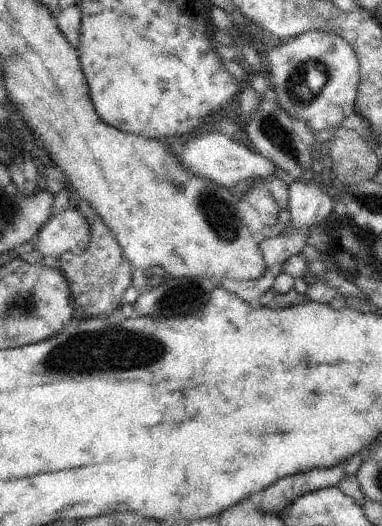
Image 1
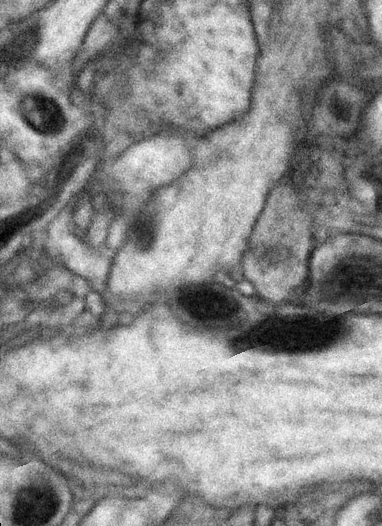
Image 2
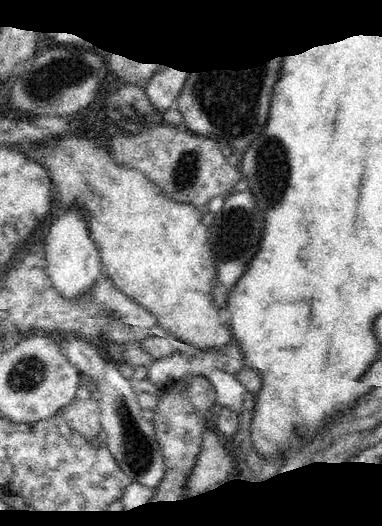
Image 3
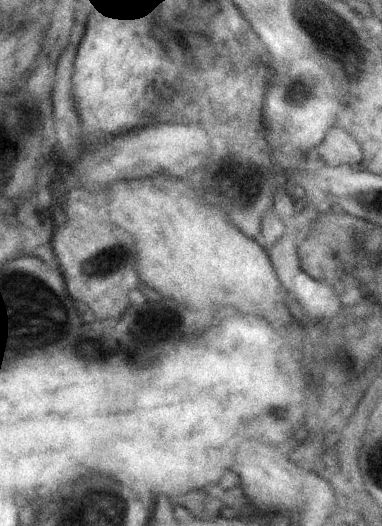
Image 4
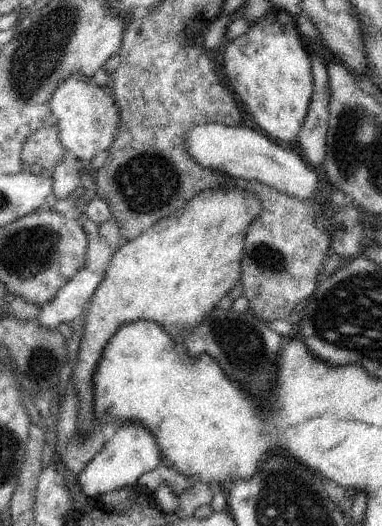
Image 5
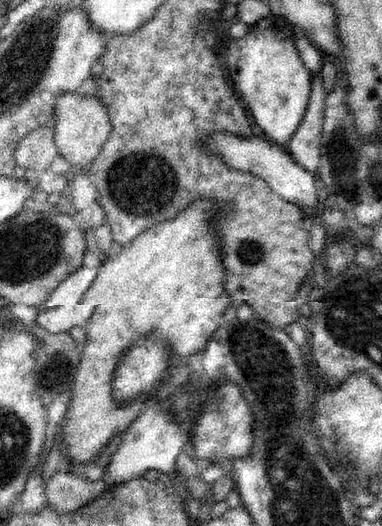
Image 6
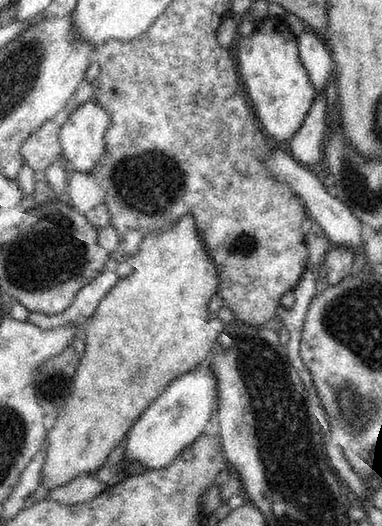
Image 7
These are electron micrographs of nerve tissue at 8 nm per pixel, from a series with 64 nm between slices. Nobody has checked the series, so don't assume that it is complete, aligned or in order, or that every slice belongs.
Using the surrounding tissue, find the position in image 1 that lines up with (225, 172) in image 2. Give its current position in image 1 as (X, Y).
(132, 178)

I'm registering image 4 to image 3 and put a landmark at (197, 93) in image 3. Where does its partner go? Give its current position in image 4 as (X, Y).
(22, 276)

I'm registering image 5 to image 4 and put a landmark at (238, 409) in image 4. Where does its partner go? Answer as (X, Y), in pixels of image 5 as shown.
(143, 409)

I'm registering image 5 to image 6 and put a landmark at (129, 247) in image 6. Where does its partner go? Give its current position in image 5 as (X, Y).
(137, 247)

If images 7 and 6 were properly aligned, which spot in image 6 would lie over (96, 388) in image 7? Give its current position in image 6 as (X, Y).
(98, 383)

